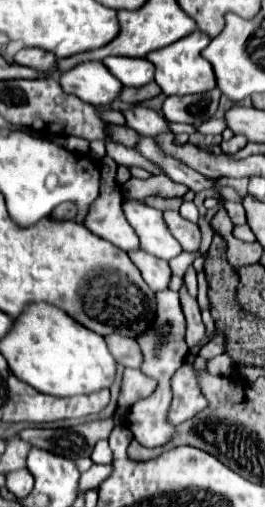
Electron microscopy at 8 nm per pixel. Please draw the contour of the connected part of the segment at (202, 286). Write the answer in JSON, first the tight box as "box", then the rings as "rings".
{"box":[197,272,211,310],"rings":[[[197,272],[197,280],[199,280],[199,294],[197,294],[199,306],[201,306],[201,310],[209,310],[211,304],[209,304],[209,298],[207,298],[207,280],[205,280],[205,274]]]}

